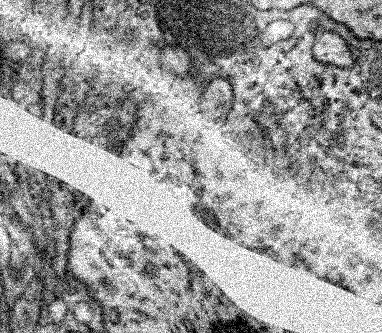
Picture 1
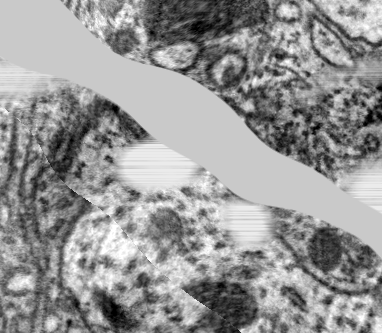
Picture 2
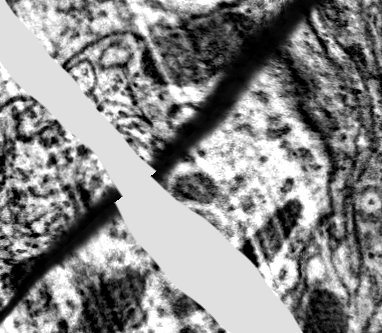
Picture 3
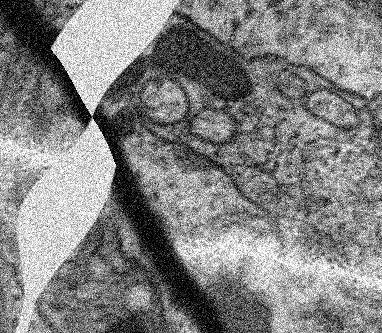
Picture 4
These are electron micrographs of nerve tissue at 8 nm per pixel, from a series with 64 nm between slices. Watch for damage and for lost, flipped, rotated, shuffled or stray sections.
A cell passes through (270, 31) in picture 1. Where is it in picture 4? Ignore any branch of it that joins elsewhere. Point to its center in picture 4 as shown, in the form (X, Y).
(294, 88)

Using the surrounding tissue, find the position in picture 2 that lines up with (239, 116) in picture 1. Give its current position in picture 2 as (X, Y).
(247, 93)

